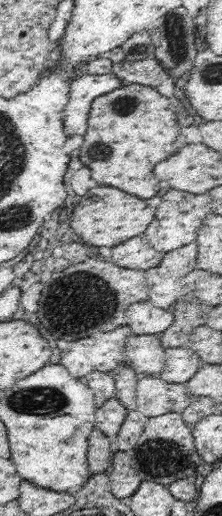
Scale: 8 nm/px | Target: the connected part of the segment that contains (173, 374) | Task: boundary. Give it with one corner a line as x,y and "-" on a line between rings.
189,346
167,348
164,367
158,376
167,383
185,384
200,366
199,356

